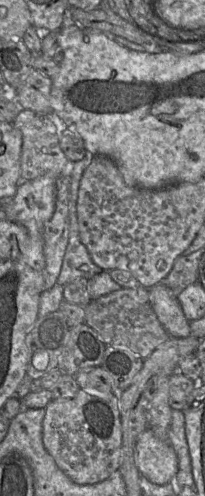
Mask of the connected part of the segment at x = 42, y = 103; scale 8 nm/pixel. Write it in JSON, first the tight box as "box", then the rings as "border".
{"box":[17,70,52,114],"border":[[[33,70],[17,88],[18,103],[23,109],[38,114],[52,112],[50,93],[52,80],[43,73]]]}

